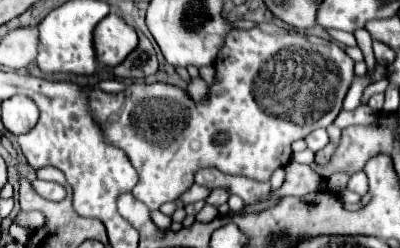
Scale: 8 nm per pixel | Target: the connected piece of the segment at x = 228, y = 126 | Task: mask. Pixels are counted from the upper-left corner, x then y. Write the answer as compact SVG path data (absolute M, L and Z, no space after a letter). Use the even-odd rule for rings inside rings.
M260 22L250 30L230 30L226 42L220 48L214 68L214 82L208 84L204 102L194 102L180 86L166 82L138 82L128 84L118 94L102 92L100 88L84 88L90 112L104 134L104 142L124 150L132 166L138 170L138 184L132 196L144 202L150 210L158 210L164 202L176 200L184 190L194 184L194 174L200 168L216 168L224 174L248 176L258 182L268 182L276 168L284 168L290 162L290 144L298 138L306 138L316 128L326 128L334 122L342 110L342 100L354 80L354 60L334 44L306 34L292 34L294 30L280 28L272 22ZM224 130L228 134L226 144L216 144L212 136Z

